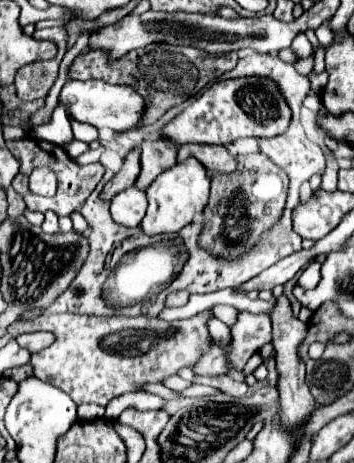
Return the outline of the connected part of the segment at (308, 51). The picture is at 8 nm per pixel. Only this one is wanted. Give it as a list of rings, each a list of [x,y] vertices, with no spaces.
[[[299,32],[299,36],[291,42],[291,50],[297,54],[297,58],[309,58],[311,54],[313,54],[313,46],[311,46],[311,42],[307,40],[307,36],[305,34],[301,34]]]

